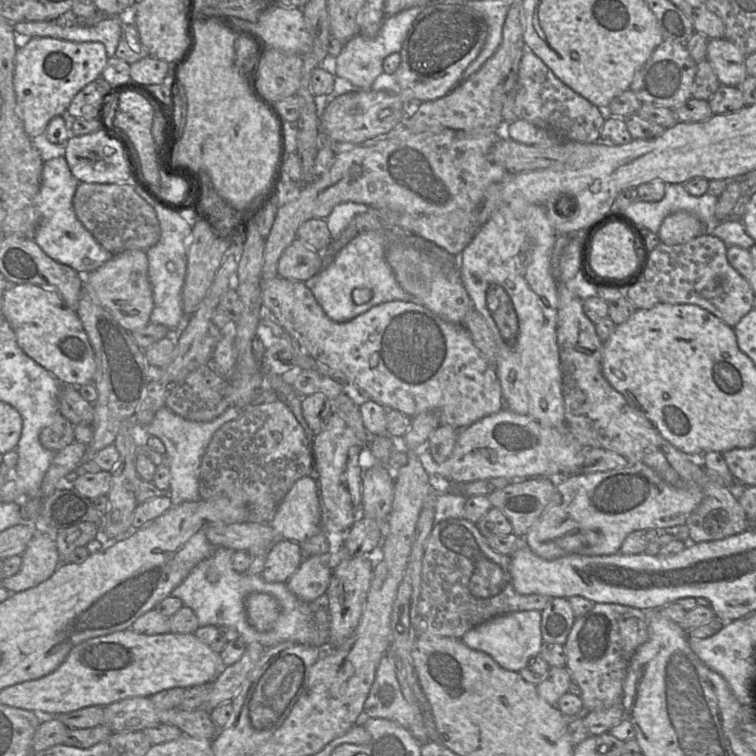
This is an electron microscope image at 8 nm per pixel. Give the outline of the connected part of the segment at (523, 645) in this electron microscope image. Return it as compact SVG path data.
M541 611L511 612L474 627L466 632L461 640L469 648L488 654L502 668L519 672L528 664L530 659L540 654L543 644L541 620Z

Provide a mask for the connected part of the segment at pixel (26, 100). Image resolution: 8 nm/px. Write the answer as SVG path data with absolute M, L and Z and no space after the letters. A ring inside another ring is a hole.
M32 37L17 48L13 85L24 130L32 139L43 135L50 120L63 115L74 96L101 76L107 63L100 42L72 42L51 37Z

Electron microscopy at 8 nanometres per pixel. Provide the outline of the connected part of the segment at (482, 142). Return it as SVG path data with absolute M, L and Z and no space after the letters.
M405 128L399 135L378 141L371 146L355 145L351 150L335 155L331 168L307 184L291 202L278 208L272 229L265 241L261 279L270 280L278 276L277 265L284 250L297 238L298 228L310 219L326 219L335 206L344 202L355 202L371 208L388 209L399 216L399 225L459 257L481 227L478 214L487 188L503 181L509 172L488 160L490 148L500 139L497 131L492 133L470 133L468 131L444 129L438 133L414 133Z

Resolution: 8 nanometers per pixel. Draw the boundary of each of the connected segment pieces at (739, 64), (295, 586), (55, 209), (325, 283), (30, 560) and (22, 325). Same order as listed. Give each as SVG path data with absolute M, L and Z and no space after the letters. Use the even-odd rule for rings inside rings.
M709 39L706 60L723 86L738 86L748 77L746 54L727 39Z
M333 552L304 557L286 585L298 599L312 603L326 593L332 570Z
M64 156L44 162L37 195L39 224L33 239L50 258L85 276L102 266L113 254L103 248L76 217L73 197L78 184Z
M380 231L362 232L345 245L335 256L333 261L323 268L316 276L305 282L312 291L315 299L322 307L327 317L333 322L344 323L367 312L372 307L390 301L411 301L412 296L405 292L398 284L395 275L386 260L386 238ZM356 288L367 288L371 291L371 299L361 305L352 301L352 291Z
M36 532L21 557L19 571L1 582L1 586L11 593L36 587L49 579L62 564L54 536L48 533Z
M10 284L3 294L2 312L20 348L62 385L93 383L96 359L87 333L76 311L57 292L33 284Z

